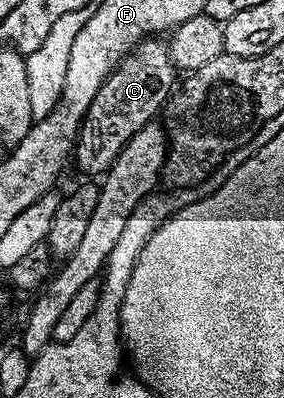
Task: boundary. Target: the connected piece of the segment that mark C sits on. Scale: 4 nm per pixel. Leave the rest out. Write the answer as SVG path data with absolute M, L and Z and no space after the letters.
M157 37L146 38L135 50L123 56L122 63L106 77L96 92L78 132L76 162L78 158L78 166L84 173L105 175L134 135L155 121L154 113L157 110L159 113L175 93L174 74L176 67L170 47Z

